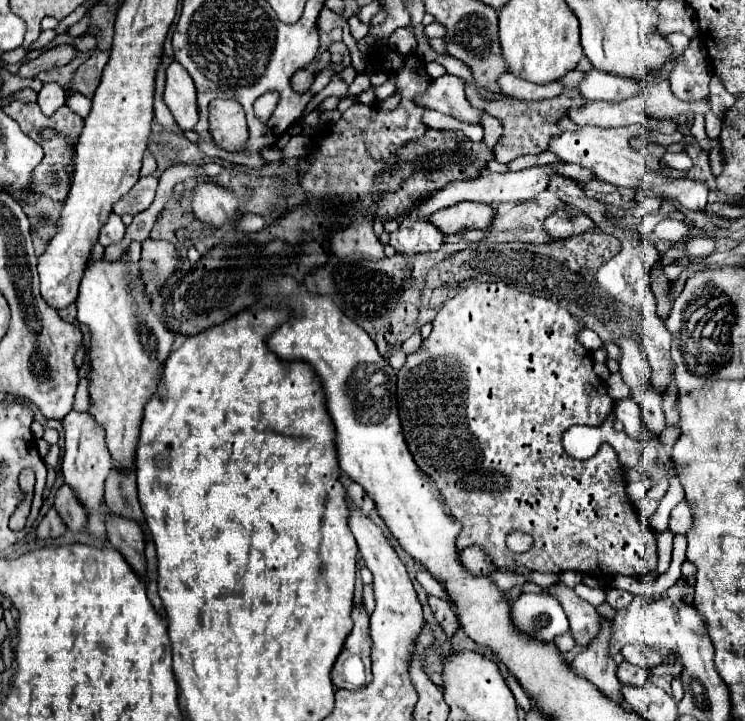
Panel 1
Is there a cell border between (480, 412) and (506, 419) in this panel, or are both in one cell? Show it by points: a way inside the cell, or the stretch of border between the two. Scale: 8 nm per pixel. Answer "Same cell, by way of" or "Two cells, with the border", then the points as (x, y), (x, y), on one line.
Same cell, by way of (493, 416)

